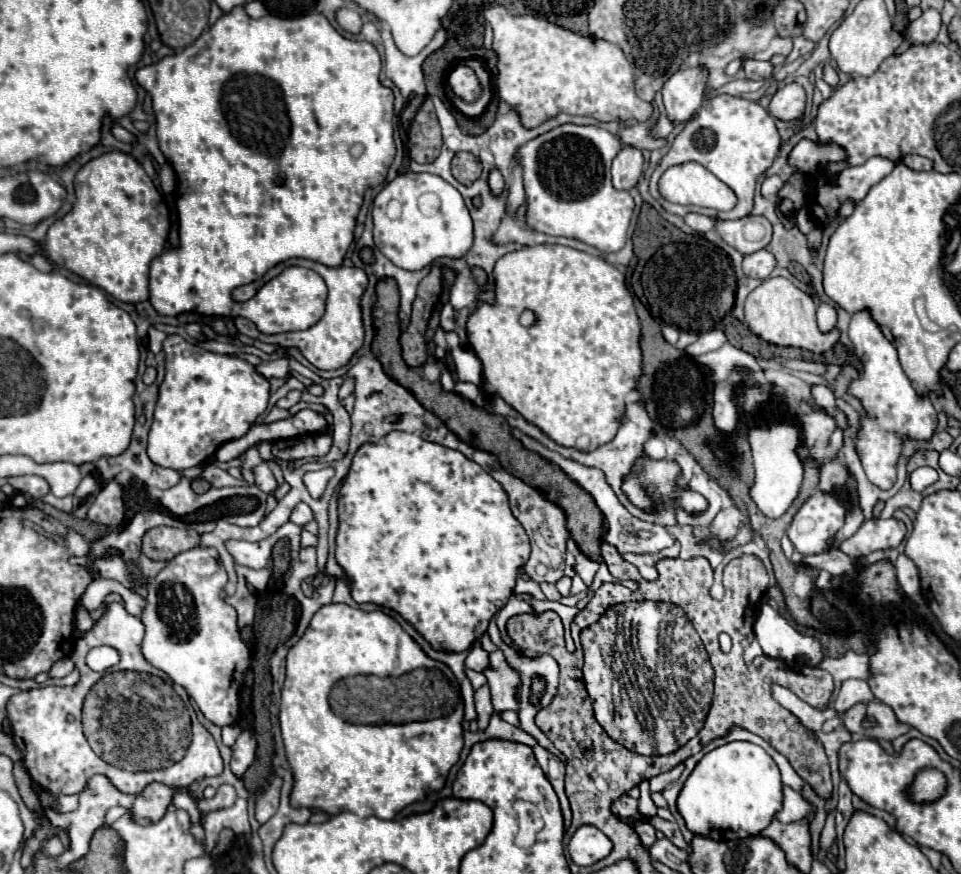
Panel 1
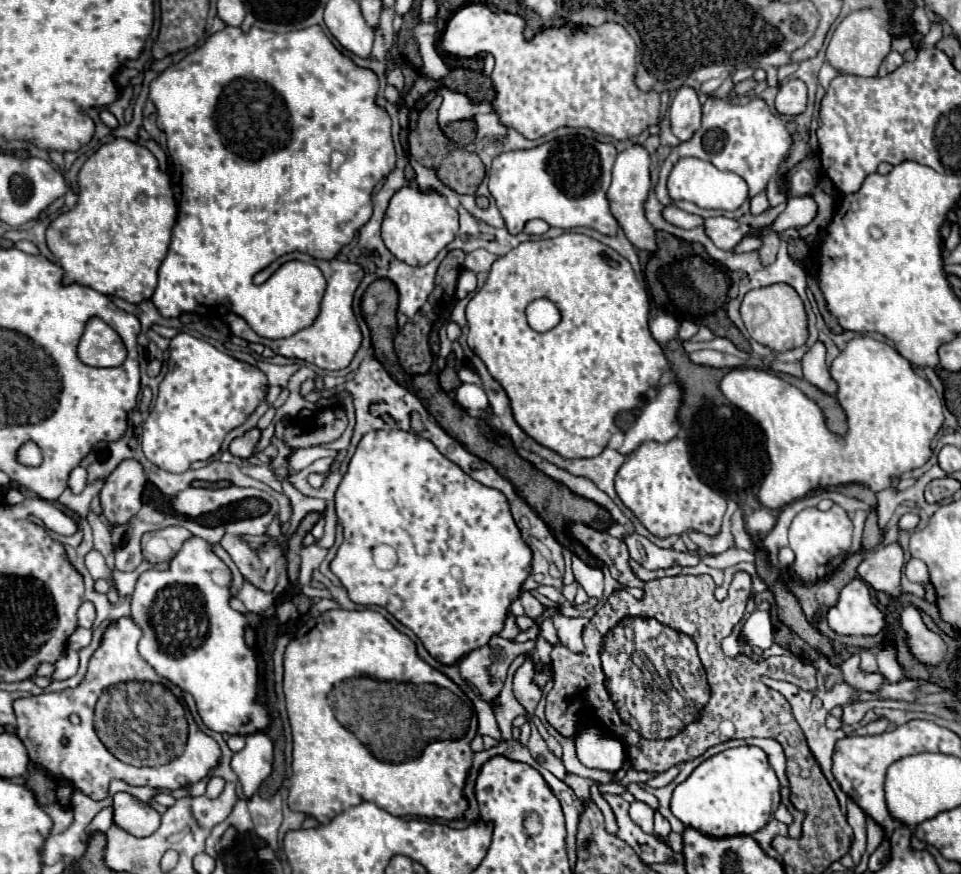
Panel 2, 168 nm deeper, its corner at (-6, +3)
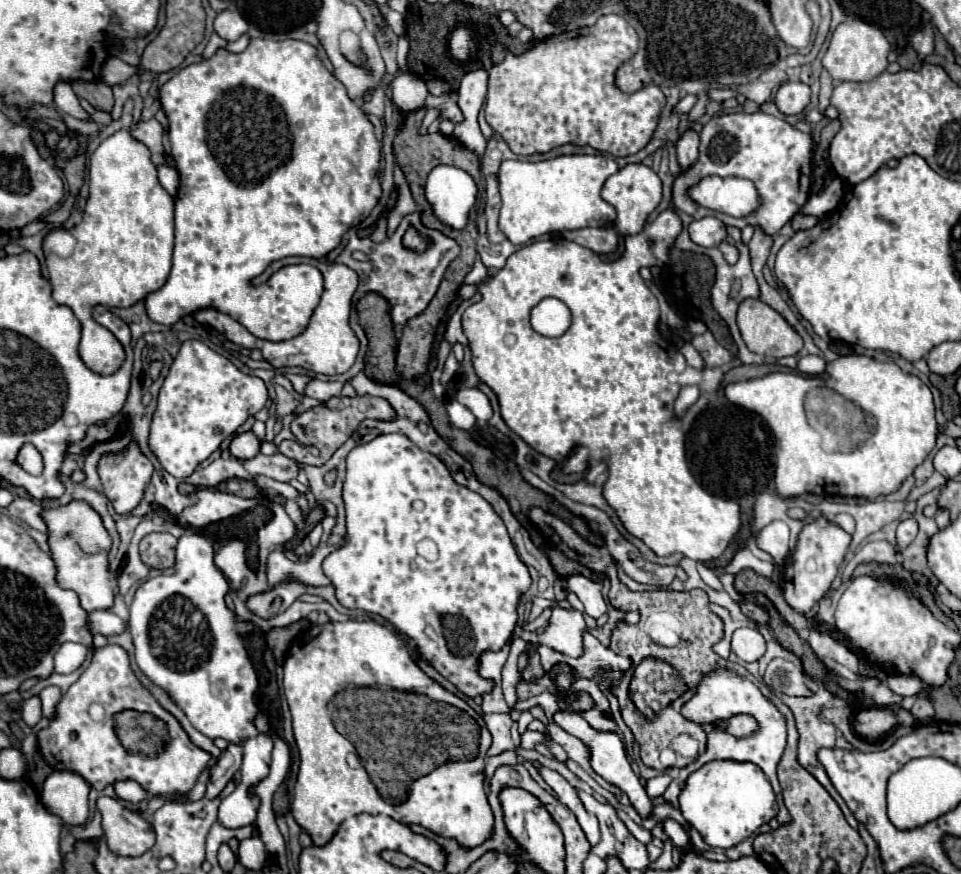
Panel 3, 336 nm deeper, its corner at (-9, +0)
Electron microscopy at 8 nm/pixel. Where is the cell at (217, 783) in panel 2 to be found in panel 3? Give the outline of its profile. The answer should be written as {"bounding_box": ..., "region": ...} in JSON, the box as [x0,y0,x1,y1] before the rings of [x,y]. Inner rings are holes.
{"bounding_box":[206,744,242,798],"region":[[[230,744],[222,752],[218,762],[210,768],[206,798],[216,798],[224,790],[224,786],[232,780],[232,776],[240,770],[240,764],[242,764],[242,746]]]}

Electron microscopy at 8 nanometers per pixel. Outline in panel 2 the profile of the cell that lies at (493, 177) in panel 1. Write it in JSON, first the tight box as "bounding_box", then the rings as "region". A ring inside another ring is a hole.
{"bounding_box":[489,135,619,237],"region":[[[565,135],[533,149],[497,155],[489,173],[489,191],[509,233],[521,233],[527,221],[543,219],[551,227],[587,227],[615,237],[619,221],[611,213],[611,201],[607,199],[615,157],[613,143],[601,143],[585,135]]]}

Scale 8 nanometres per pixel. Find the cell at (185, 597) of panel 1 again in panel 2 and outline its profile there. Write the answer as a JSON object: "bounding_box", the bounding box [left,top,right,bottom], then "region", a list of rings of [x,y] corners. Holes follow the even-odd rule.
{"bounding_box":[131,537,269,735],"region":[[[191,537],[191,539],[187,539],[187,541],[183,543],[181,551],[171,559],[171,565],[169,565],[167,571],[153,571],[153,569],[151,569],[151,571],[145,571],[145,573],[139,577],[139,581],[137,581],[137,585],[135,585],[135,591],[133,591],[133,597],[131,597],[131,617],[133,617],[135,623],[139,623],[139,627],[143,629],[143,637],[139,639],[139,653],[141,653],[141,657],[143,657],[161,677],[169,679],[171,683],[179,685],[183,691],[187,691],[187,693],[191,693],[191,695],[195,697],[197,711],[199,711],[203,723],[205,723],[211,731],[229,733],[229,735],[249,735],[249,733],[255,733],[255,731],[263,731],[263,729],[269,725],[269,715],[267,715],[267,711],[263,711],[261,705],[257,705],[257,697],[255,697],[255,693],[257,693],[257,659],[255,659],[255,653],[247,647],[247,643],[245,643],[245,639],[243,639],[245,627],[257,623],[257,619],[255,619],[251,613],[247,613],[247,617],[245,617],[245,615],[241,615],[241,613],[237,613],[237,611],[231,609],[231,605],[229,605],[229,599],[231,599],[229,587],[231,587],[231,571],[229,571],[229,567],[213,553],[211,545],[209,545],[205,539],[201,539],[201,537]]]}

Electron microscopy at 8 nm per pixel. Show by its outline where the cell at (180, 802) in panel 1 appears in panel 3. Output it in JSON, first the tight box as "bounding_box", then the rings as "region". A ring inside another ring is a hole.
{"bounding_box":[114,780,148,802],"region":[[[120,780],[120,782],[114,782],[114,792],[118,798],[122,800],[128,800],[128,802],[142,802],[148,798],[148,794],[134,782],[134,780]]]}

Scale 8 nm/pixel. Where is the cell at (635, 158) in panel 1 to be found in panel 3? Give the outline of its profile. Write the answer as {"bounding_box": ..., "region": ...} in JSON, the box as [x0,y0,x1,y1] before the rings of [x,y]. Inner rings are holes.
{"bounding_box":[602,164,662,236],"region":[[[628,164],[628,166],[620,168],[618,174],[610,176],[606,180],[606,184],[602,188],[602,198],[606,202],[610,202],[618,212],[618,218],[614,222],[614,230],[622,236],[638,234],[638,232],[642,232],[642,226],[646,224],[648,214],[662,200],[662,182],[660,182],[658,174],[652,168],[648,168],[644,164]]]}

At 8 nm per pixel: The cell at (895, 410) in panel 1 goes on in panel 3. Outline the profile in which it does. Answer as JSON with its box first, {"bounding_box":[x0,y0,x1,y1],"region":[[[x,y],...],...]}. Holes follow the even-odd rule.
{"bounding_box":[724,354,938,500],"region":[[[850,354],[826,366],[828,386],[852,400],[878,420],[876,432],[854,452],[828,454],[820,448],[820,434],[814,432],[804,414],[804,396],[812,388],[812,378],[794,372],[774,372],[762,378],[732,382],[724,388],[726,398],[750,412],[760,414],[776,438],[776,490],[780,496],[836,494],[876,500],[896,492],[912,476],[914,468],[932,452],[938,436],[932,392],[918,376],[904,374],[896,364],[882,364],[865,355]]]}

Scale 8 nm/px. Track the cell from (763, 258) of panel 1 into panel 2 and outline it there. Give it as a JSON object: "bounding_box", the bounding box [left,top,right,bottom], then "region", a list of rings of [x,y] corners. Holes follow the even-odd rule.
{"bounding_box":[735,237,763,253],"region":[[[745,237],[739,247],[735,247],[737,253],[751,253],[751,251],[759,251],[763,247],[763,241],[759,237]]]}

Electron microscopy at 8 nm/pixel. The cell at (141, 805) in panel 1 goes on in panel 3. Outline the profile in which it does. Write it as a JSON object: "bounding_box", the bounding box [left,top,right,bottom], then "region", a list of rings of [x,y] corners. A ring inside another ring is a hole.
{"bounding_box":[96,796,154,856],"region":[[[100,796],[96,808],[102,812],[102,830],[108,848],[118,856],[140,856],[154,846],[150,822],[120,806],[114,798]]]}

